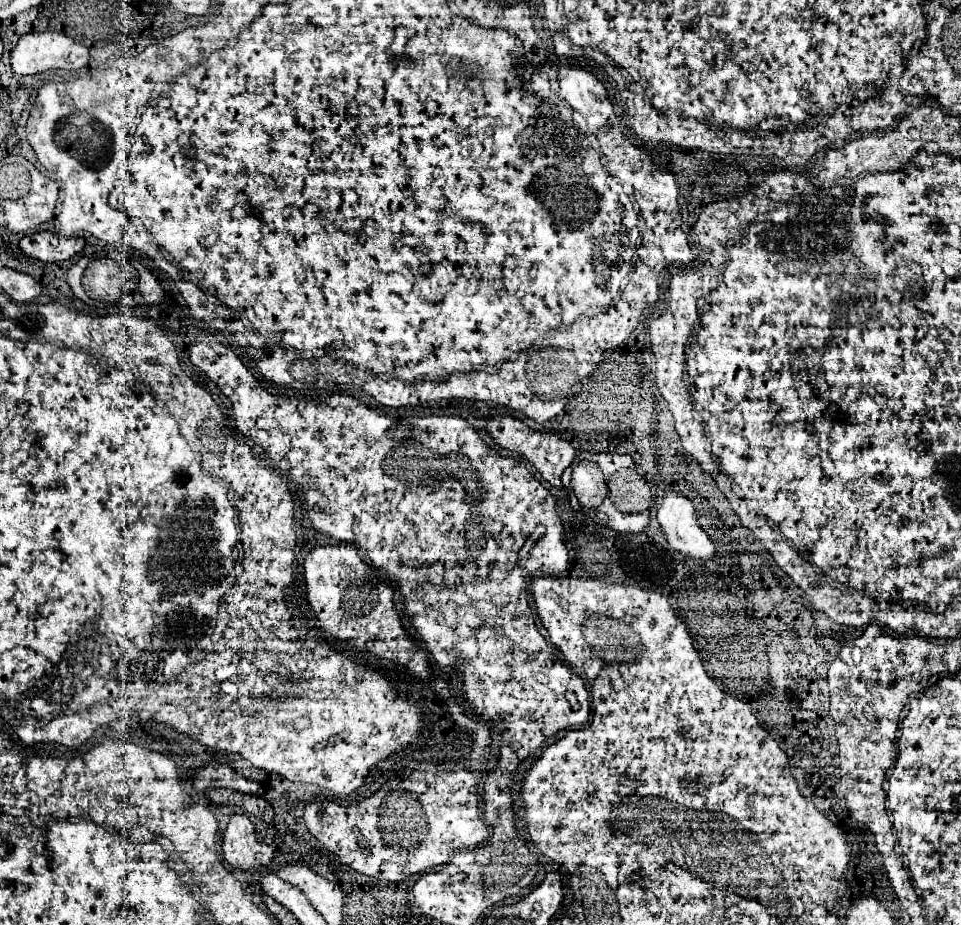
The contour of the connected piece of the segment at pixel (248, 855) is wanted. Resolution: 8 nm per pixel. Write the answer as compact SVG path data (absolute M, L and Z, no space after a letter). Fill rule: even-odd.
M231 815L223 833L223 857L235 869L257 869L273 865L273 849L257 835L247 815Z

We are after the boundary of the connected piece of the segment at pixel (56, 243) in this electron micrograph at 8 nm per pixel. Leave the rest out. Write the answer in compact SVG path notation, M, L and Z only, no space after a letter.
M33 233L25 235L19 241L19 247L25 255L39 261L65 261L81 253L85 241L79 237L57 237L53 233Z

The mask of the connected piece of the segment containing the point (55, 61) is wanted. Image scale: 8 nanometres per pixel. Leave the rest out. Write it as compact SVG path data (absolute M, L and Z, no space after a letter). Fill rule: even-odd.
M45 31L27 33L19 39L17 47L11 51L11 67L17 75L35 75L47 69L83 69L89 65L89 49L65 33Z

